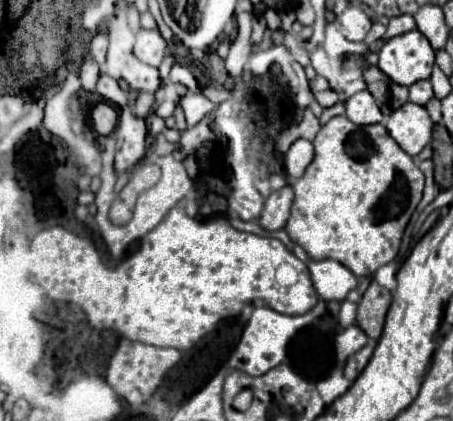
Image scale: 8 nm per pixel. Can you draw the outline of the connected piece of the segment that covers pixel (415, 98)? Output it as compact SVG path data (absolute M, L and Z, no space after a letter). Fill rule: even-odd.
M422 81L422 83L414 83L414 85L410 85L410 101L412 101L412 103L426 105L432 97L434 97L434 93L432 93L432 85L430 85L430 81Z

